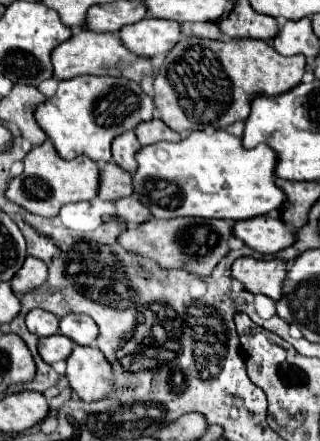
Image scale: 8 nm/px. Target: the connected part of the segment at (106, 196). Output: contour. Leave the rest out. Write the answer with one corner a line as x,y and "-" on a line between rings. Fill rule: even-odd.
105,163
101,167
101,189
99,189
99,199
103,201
117,201
121,197
133,195
133,183
131,175
117,167
115,163

